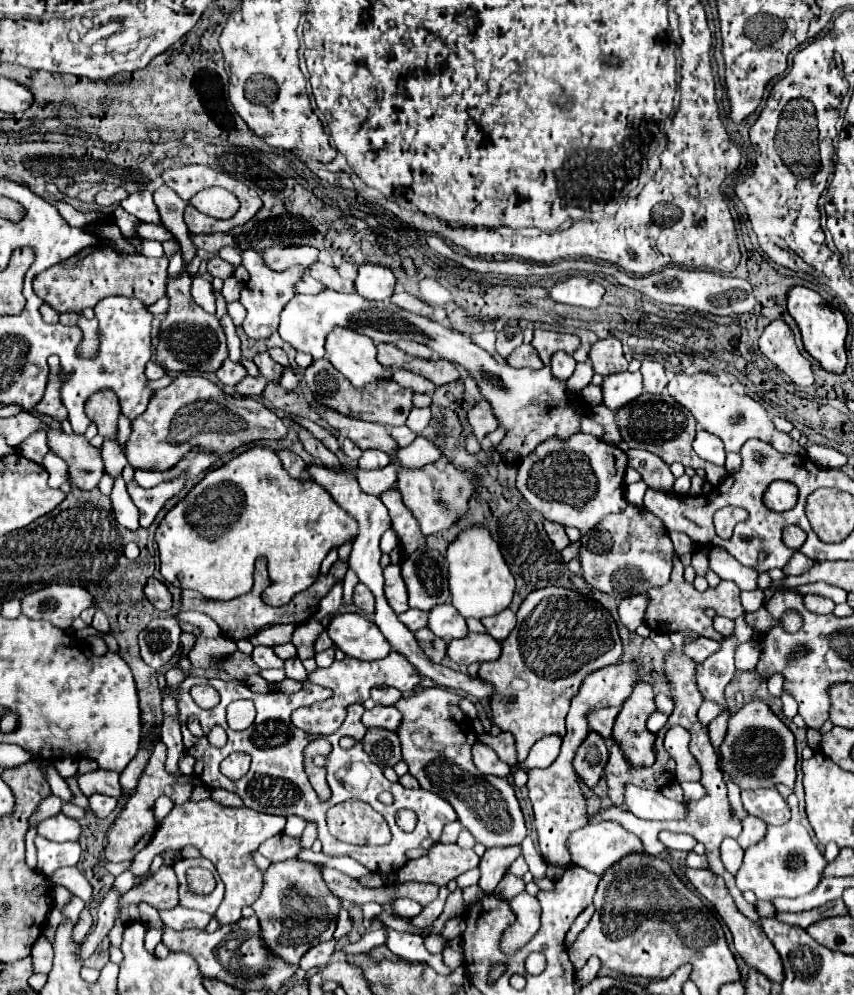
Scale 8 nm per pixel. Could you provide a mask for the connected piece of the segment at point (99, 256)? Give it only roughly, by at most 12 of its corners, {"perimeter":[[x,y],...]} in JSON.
{"perimeter":[[92,246],[34,278],[56,312],[166,296],[168,258]]}

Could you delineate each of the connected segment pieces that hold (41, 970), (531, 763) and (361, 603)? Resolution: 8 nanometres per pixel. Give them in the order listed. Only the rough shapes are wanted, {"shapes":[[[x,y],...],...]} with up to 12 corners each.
{"shapes":[[[40,936],[32,948],[32,968],[36,974],[52,970],[54,950]],[[542,738],[522,762],[526,768],[548,768],[560,752],[562,738]],[[364,584],[354,590],[354,604],[368,616],[374,614],[374,596]]]}

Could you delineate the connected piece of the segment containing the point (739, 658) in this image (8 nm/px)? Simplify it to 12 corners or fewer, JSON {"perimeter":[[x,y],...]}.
{"perimeter":[[752,638],[736,648],[736,668],[752,670],[760,658],[760,644]]}

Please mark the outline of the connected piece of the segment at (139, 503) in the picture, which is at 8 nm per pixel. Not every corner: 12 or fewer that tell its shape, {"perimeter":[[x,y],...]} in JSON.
{"perimeter":[[186,476],[150,490],[128,482],[128,494],[148,528],[164,504],[186,484]]}

